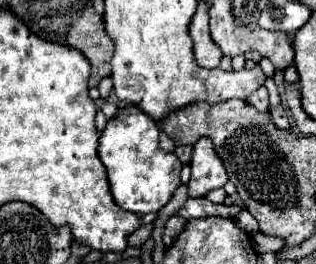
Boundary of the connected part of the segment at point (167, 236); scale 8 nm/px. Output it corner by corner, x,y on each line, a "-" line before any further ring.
178,215
172,216
165,224
163,242
166,247
171,246
177,236
182,232
187,220

